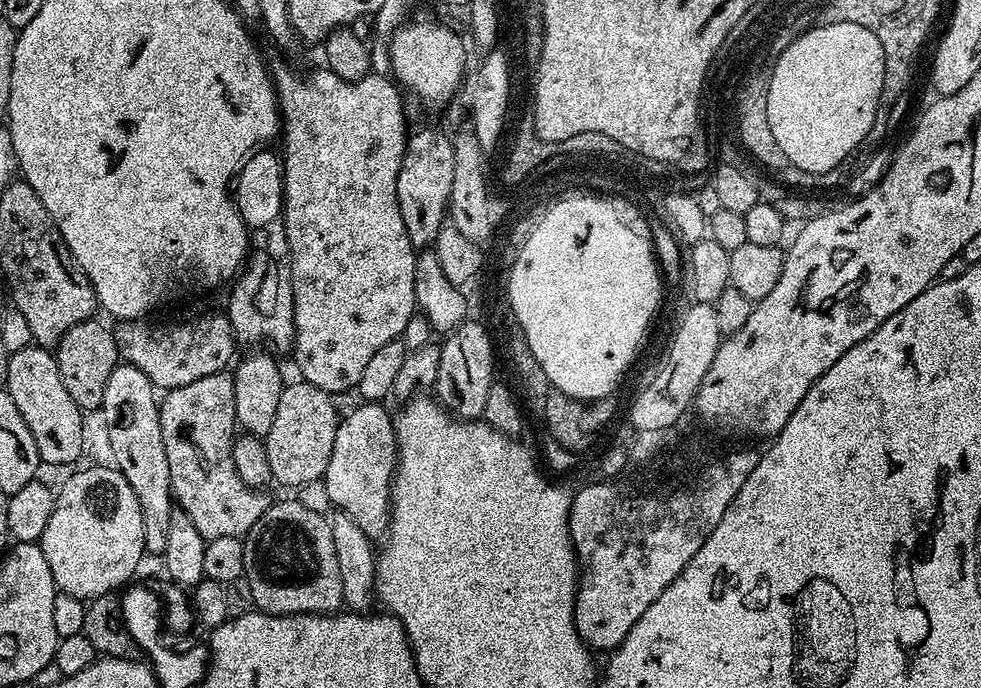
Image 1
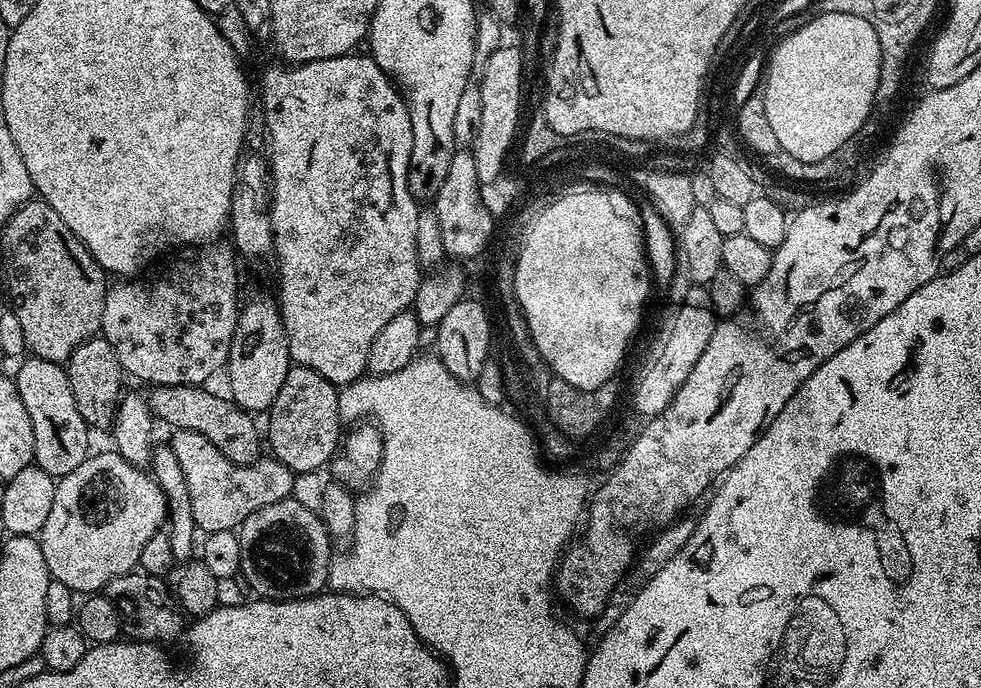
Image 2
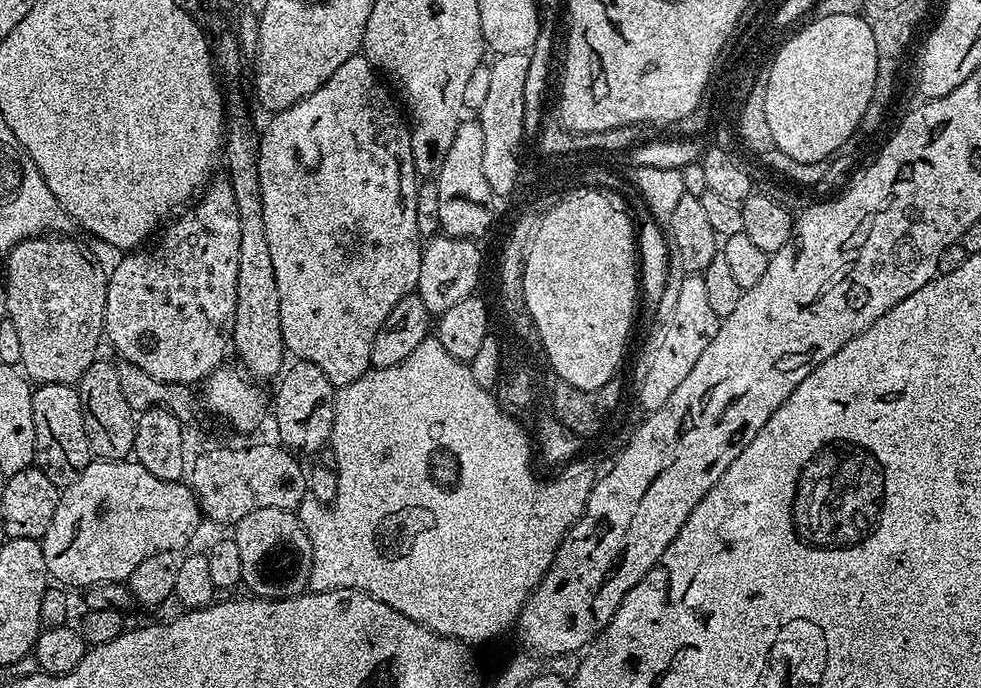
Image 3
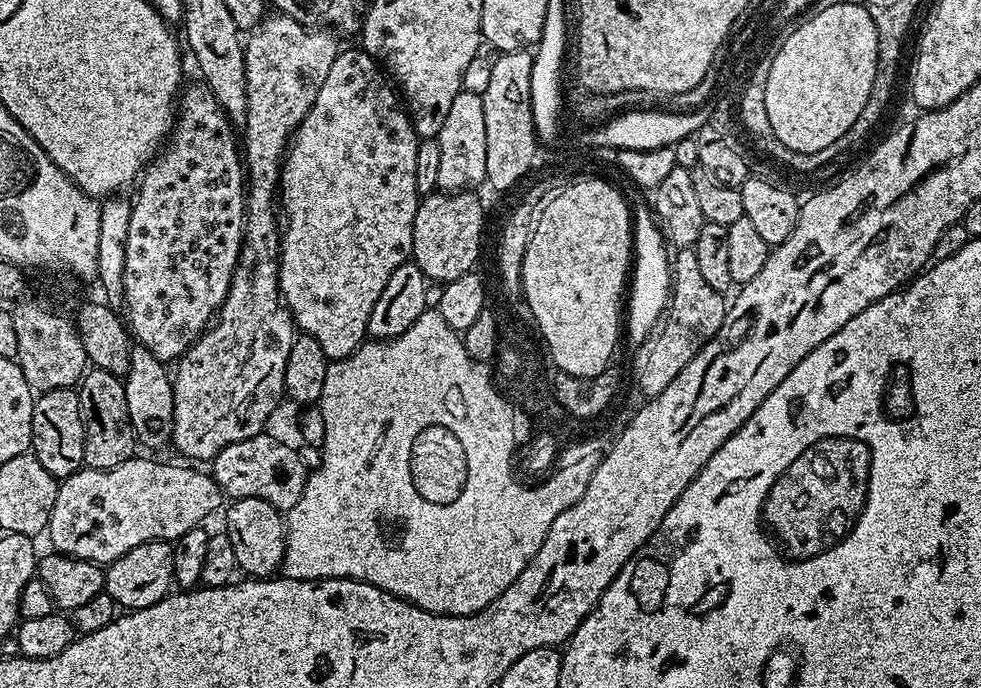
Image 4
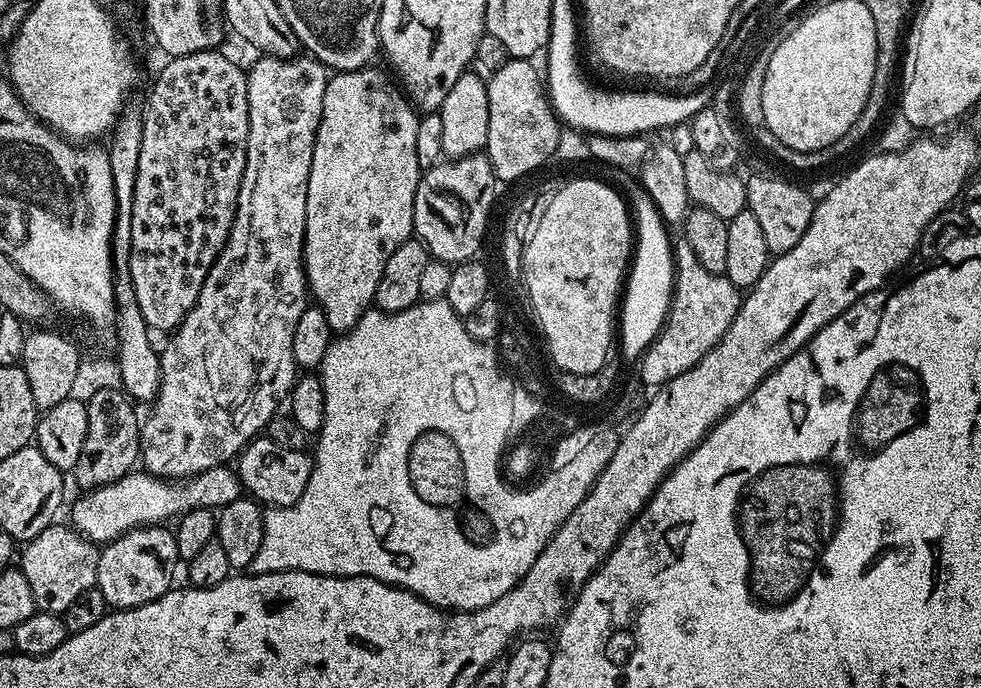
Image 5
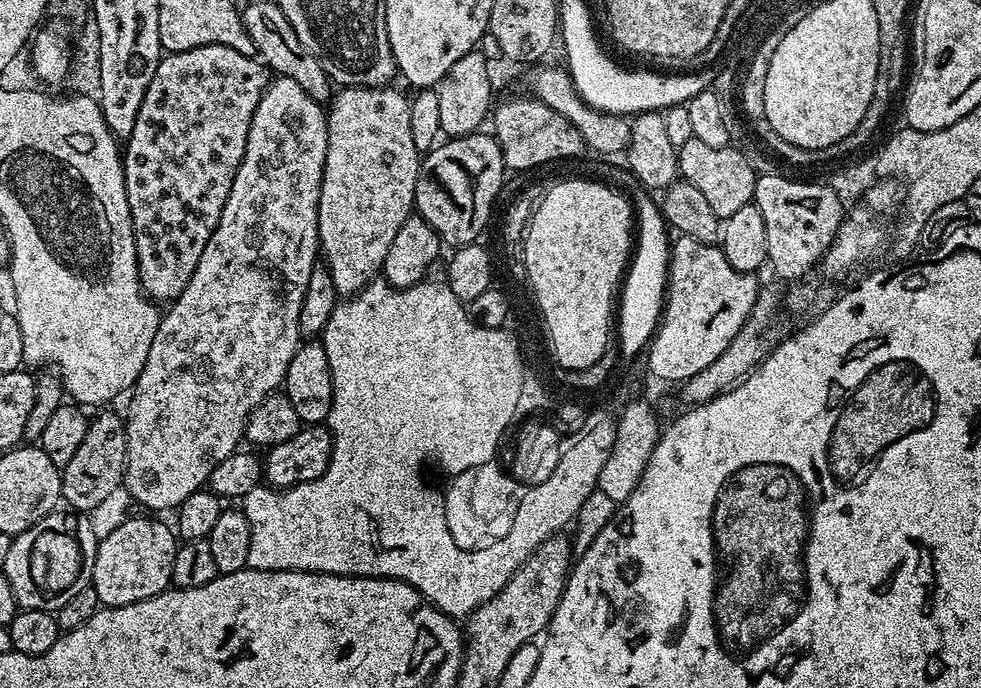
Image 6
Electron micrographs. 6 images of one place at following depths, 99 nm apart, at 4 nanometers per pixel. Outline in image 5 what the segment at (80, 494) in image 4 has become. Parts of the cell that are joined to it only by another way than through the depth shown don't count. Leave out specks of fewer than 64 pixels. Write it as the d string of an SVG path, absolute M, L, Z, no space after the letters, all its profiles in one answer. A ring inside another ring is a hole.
M219 464L192 475L185 480L164 480L142 470L125 475L118 482L85 491L72 508L71 525L80 535L95 544L116 540L131 529L158 526L184 515L190 510L210 508L219 510L241 499L244 489L237 471Z

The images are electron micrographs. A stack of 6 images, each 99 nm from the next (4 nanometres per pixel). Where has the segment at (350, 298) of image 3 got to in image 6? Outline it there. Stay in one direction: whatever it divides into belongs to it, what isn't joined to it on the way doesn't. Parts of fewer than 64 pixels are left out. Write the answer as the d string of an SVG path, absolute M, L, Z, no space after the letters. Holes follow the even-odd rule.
M341 87L326 108L328 141L326 162L318 206L318 245L322 260L341 297L347 298L381 275L386 262L386 250L394 242L402 222L413 215L415 183L418 182L422 153L414 146L410 134L410 100L396 89Z

